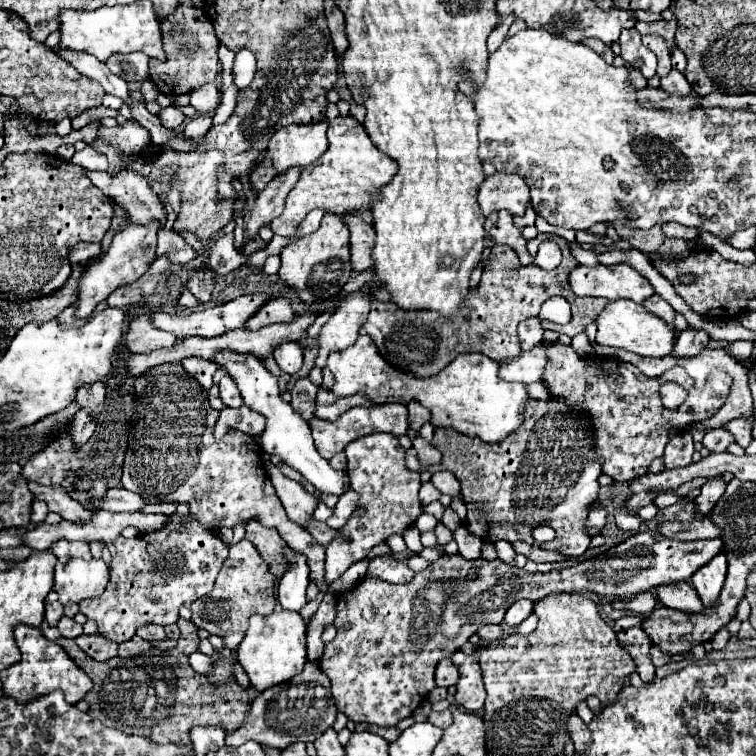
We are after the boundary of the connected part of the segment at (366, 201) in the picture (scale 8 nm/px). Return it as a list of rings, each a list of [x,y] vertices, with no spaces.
[[[338,115],[328,125],[328,149],[326,153],[312,163],[310,167],[302,169],[302,175],[296,183],[296,187],[286,197],[286,207],[280,217],[276,217],[270,227],[276,235],[290,237],[296,231],[296,225],[306,217],[308,211],[320,207],[330,213],[348,213],[366,209],[372,203],[372,191],[386,185],[394,171],[398,171],[398,165],[394,159],[384,155],[370,139],[370,135],[364,131],[364,127],[352,117],[352,115]]]

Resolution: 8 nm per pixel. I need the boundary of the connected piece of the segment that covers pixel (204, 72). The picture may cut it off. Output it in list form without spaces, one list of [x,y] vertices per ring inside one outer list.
[[[180,5],[170,19],[162,19],[162,41],[166,47],[166,61],[150,59],[150,79],[166,95],[190,93],[194,87],[214,81],[218,75],[218,37],[214,27],[200,7]]]

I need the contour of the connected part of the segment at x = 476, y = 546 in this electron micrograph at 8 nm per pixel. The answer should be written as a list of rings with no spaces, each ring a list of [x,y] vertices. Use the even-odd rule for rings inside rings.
[[[460,525],[454,531],[454,541],[458,543],[460,555],[464,559],[478,559],[480,557],[480,549],[482,549],[482,539],[474,533],[470,533],[464,525]]]

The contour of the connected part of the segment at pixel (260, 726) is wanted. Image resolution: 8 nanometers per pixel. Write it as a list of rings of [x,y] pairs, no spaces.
[[[308,661],[302,669],[302,673],[278,687],[272,687],[268,691],[262,691],[248,711],[248,717],[244,725],[232,733],[226,735],[226,743],[232,747],[238,747],[246,743],[248,739],[276,749],[286,749],[288,745],[296,741],[316,741],[318,735],[326,727],[334,723],[336,717],[336,705],[330,695],[330,681],[324,677],[320,667],[312,661]]]

